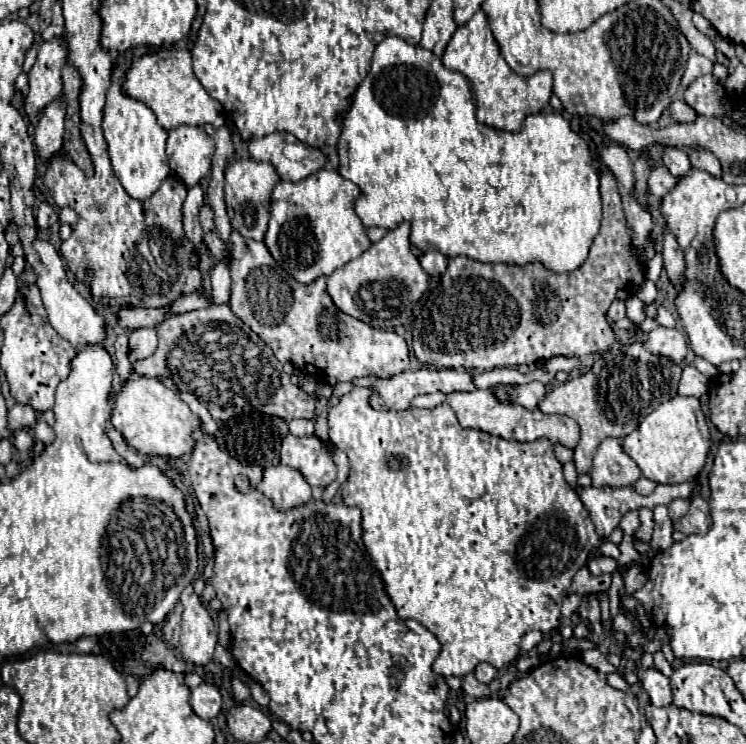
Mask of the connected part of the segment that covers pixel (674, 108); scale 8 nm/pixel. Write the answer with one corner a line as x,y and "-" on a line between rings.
675,99
675,101
669,105
669,113
671,113
671,117
673,117
675,121
679,121
679,123
693,123
695,117
697,117
697,113
695,113
685,101
681,101
681,99

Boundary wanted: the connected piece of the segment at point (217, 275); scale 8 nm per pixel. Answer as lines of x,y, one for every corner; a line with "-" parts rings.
227,262
218,263
211,272
213,303
227,303
231,290
230,270

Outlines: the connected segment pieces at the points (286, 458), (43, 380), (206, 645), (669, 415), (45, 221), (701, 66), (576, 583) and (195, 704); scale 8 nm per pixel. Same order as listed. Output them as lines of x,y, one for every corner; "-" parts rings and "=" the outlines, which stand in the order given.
287,435
281,445
281,465
297,469
311,487
327,487
337,477
325,443
319,437
=
37,285
19,287
15,305
1,317
1,329
5,335
1,347
1,369
5,373
13,399
21,405
33,407
35,411
51,409
55,389
69,375
69,361
73,361
77,349
59,337
49,325
=
191,585
183,589
181,603
185,607
179,641
181,657
193,665
207,665
213,659
213,649
217,645
215,623
=
673,397
661,403
645,421
623,439
623,451
639,465
643,477
655,483
687,483
703,469
711,447
708,422
695,397
=
43,201
41,205
39,205
39,211
37,211
37,227
39,229
49,229
55,221
57,221
59,217
57,217
57,211
55,211
55,207
51,205
51,203
47,203
47,201
=
691,51
691,53
689,53
687,67
685,67
685,73
683,73
683,79
681,79
681,87
685,89
685,87
687,87
691,81
695,81
699,75
705,75
705,73
711,73
711,71
713,71
713,63
711,63
707,57
703,57
703,55
=
583,567
575,577
573,577
573,585
569,589
569,593
577,593
577,595
585,595
585,593
601,593
607,591
611,587
611,574
602,574
593,577
587,567
=
201,683
191,691
191,707
201,719
209,721
221,711
221,693
215,687

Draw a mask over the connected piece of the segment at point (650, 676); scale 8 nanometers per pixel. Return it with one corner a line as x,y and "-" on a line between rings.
647,669
643,673
639,673
641,685
647,691
647,695
651,697
651,705
653,707
667,707
673,699
671,699
671,687
669,687
669,679
659,673
657,669

